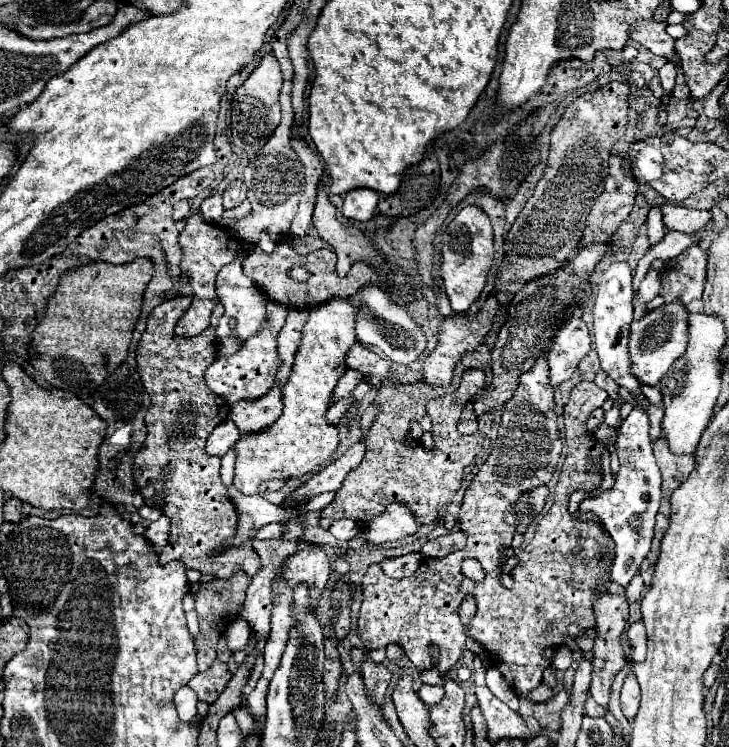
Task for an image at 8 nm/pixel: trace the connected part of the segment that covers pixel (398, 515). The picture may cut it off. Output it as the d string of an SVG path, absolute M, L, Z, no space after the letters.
M392 503L380 517L368 523L368 527L364 529L364 537L368 539L368 543L384 543L412 535L416 531L418 523L410 509L404 503Z

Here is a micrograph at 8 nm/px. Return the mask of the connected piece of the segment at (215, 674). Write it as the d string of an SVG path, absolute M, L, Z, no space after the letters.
M218 659L204 671L204 673L198 673L194 675L190 681L188 681L188 687L196 691L198 699L200 701L206 701L206 703L214 703L216 697L224 691L224 687L228 685L230 681L230 671L228 671L228 665L226 663L220 663Z

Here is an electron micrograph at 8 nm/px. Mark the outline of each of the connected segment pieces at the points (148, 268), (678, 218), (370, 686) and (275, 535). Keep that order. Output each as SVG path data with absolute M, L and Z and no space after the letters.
M146 257L134 259L124 265L96 261L80 265L76 269L68 269L66 275L60 277L54 295L48 299L44 319L34 327L30 335L28 355L30 355L30 365L34 365L36 369L36 383L40 387L58 387L74 391L78 383L88 383L88 381L102 383L110 373L114 373L116 367L126 359L128 345L132 341L132 331L140 315L142 293L150 277L152 277L152 261Z
M672 203L658 205L664 215L664 225L672 231L684 231L684 233L696 233L704 227L704 223L712 217L710 211L700 209L686 209Z
M368 657L362 663L362 677L364 677L364 685L368 691L368 697L372 699L372 705L380 707L384 701L384 693L386 687L392 679L392 673L386 667L380 667L376 663L372 663Z
M270 523L258 529L258 539L280 539L280 535L284 533L280 523Z

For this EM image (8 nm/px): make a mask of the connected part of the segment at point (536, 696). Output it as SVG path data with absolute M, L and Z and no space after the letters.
M542 683L542 685L538 685L530 695L525 695L524 699L530 699L530 701L548 701L548 699L552 699L554 697L554 689L552 687L548 687L546 683Z

